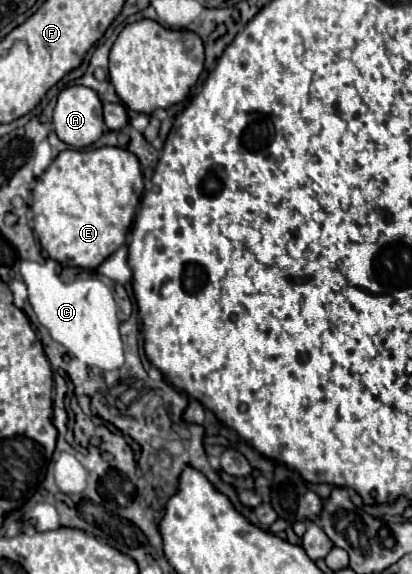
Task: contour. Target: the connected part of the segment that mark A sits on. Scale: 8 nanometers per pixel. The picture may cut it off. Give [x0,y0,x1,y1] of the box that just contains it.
[53,85,105,149]

